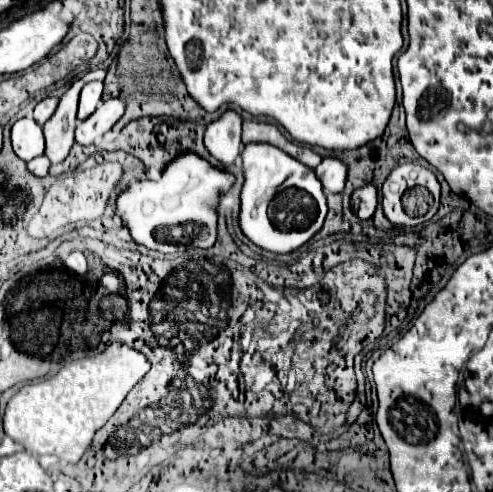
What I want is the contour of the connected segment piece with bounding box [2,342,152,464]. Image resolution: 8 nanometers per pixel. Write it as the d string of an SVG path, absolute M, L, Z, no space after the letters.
M120 342L110 344L102 354L66 364L56 376L22 386L4 412L4 432L34 454L54 454L76 464L90 448L94 434L122 404L134 384L150 370L150 360Z

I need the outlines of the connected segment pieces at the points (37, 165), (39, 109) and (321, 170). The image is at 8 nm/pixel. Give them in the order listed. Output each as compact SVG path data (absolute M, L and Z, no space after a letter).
M38 156L26 164L26 170L32 172L34 176L48 176L48 168L50 168L50 160L46 156Z
M44 98L44 100L38 102L36 108L34 108L34 120L42 126L42 124L54 114L56 106L58 106L58 98Z
M324 158L316 168L316 176L326 192L340 194L346 182L346 166L336 158Z

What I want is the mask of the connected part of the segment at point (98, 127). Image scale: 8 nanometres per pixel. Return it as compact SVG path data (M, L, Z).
M122 100L100 102L100 106L96 108L96 112L90 118L76 124L76 130L74 130L76 142L82 146L94 144L96 138L106 134L118 122L118 118L122 114L124 114L124 102Z

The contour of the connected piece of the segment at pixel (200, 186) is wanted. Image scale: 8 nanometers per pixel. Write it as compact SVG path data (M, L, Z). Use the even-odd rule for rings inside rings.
M186 152L170 162L160 182L140 180L120 192L116 212L122 212L132 238L164 254L184 252L188 246L210 248L216 242L216 200L234 184L234 176L210 166L204 158Z

